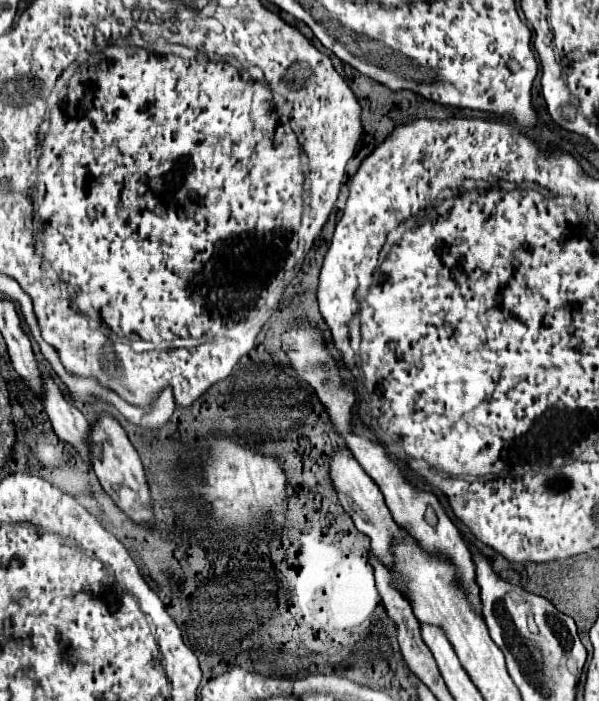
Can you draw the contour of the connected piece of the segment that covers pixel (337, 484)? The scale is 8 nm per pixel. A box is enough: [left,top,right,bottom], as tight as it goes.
[329,448,397,566]

